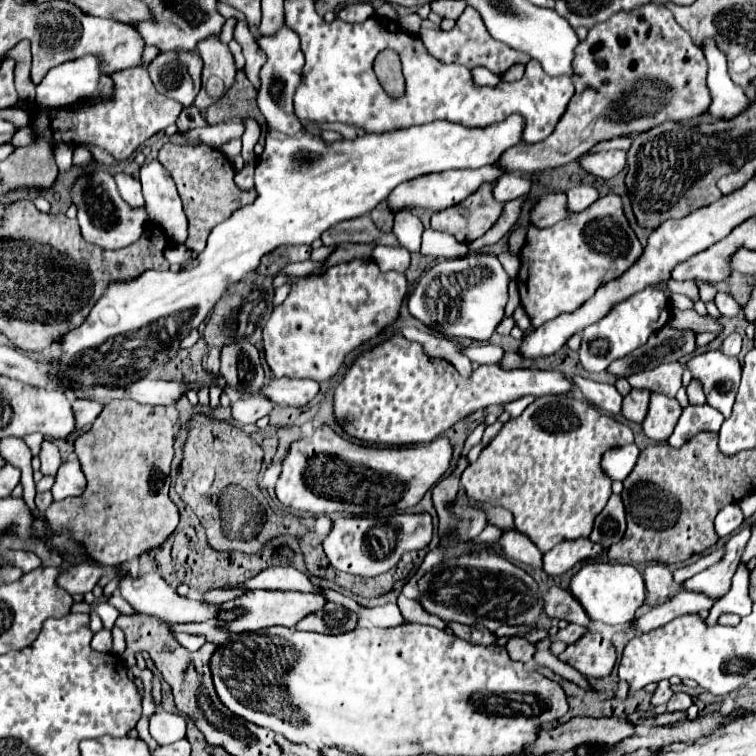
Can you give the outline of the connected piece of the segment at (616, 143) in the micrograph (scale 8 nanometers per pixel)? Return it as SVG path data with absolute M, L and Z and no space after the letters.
M616 137L611 140L603 141L596 144L588 154L596 153L604 148L610 148L610 150L625 150L628 151L632 144L631 137Z

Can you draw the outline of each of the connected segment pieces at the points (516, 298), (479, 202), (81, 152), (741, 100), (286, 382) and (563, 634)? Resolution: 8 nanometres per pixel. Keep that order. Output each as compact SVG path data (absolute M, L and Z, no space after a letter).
M512 281L509 284L509 298L505 307L505 316L512 316L515 309L520 305L520 295L517 284Z
M483 183L459 205L439 211L431 217L431 227L451 233L461 243L483 237L503 213L503 205L493 197L493 183Z
M77 146L73 151L73 163L77 166L84 166L94 162L91 153L84 147Z
M707 41L703 43L703 51L709 63L707 73L707 87L711 91L711 105L707 109L707 115L715 119L733 119L747 111L753 103L743 91L743 87L737 87L733 79L727 73L727 59L725 55L715 47L715 43Z
M273 379L271 385L263 387L263 393L277 405L303 407L319 393L319 383L311 379Z
M569 623L565 629L559 629L559 633L555 637L549 637L549 639L551 639L551 642L565 641L565 643L575 643L579 637L583 637L583 633L587 633L585 627Z

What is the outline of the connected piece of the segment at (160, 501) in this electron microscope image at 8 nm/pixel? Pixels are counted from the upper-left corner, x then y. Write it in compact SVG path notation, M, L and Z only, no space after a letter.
M131 399L107 403L91 429L75 441L75 453L87 477L87 489L79 497L55 501L45 511L51 527L57 531L61 525L71 529L73 537L85 543L87 551L99 565L111 567L131 561L143 551L161 545L179 523L179 509L169 499L169 465L173 459L173 443L173 423L163 405L141 405Z

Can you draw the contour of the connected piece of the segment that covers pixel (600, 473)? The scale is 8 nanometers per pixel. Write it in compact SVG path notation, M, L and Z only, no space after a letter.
M543 395L543 397L537 397L519 417L509 419L509 421L501 427L501 431L497 433L497 437L481 451L479 459L477 459L473 465L469 465L469 467L463 471L463 475L461 475L461 485L465 487L465 491L467 491L467 495L469 495L471 499L481 501L481 503L487 503L489 507L505 507L505 509L509 509L509 511L513 513L513 517L515 517L515 527L517 527L519 531L525 531L525 533L531 537L531 541L541 549L541 553L547 553L549 549L553 549L557 543L561 543L561 539L589 537L589 533L591 533L591 529L593 529L595 517L601 513L601 509L607 505L607 501L609 501L609 497L611 497L611 483L613 483L613 481L611 481L611 479L605 475L605 471L601 469L601 457L603 457L603 453L609 451L609 449L615 449L615 447L623 447L623 445L627 445L627 443L633 443L633 431L631 431L625 423L621 423L621 421L609 417L609 415L599 413L599 409L593 407L591 403L571 401L571 399L575 399L575 397L569 397L569 395Z

